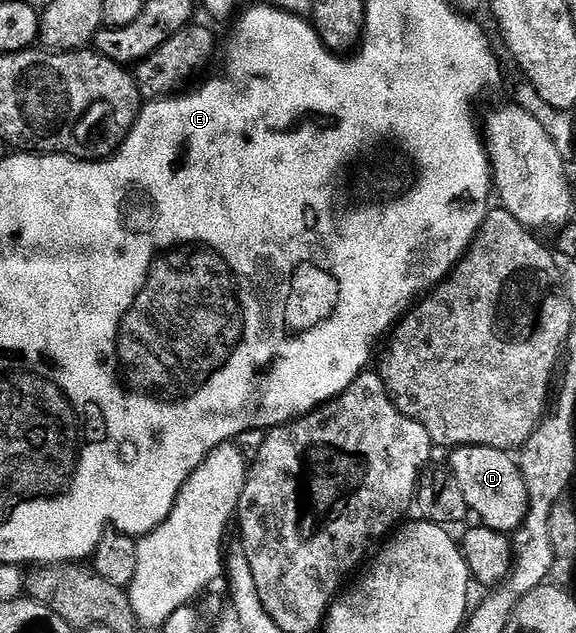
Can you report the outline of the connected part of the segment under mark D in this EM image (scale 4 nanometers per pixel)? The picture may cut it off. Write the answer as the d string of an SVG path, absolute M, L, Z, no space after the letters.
M463 444L455 447L448 460L448 466L458 475L458 481L462 484L467 509L479 516L485 527L491 528L499 534L514 534L522 525L529 514L530 498L529 486L526 474L521 472L519 461L507 449L493 448L490 444Z

